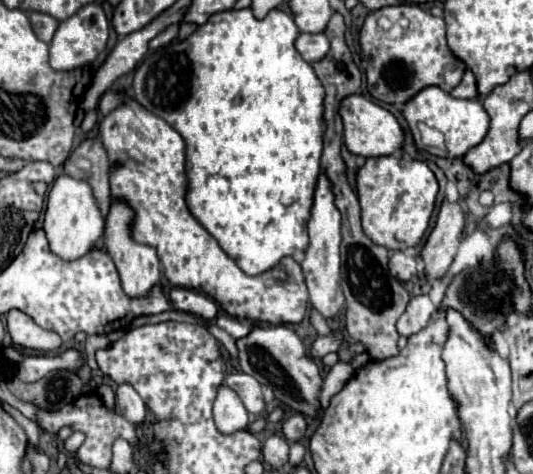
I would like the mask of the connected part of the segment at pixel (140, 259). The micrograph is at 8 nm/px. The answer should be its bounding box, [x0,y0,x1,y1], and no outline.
[103,201,161,299]

